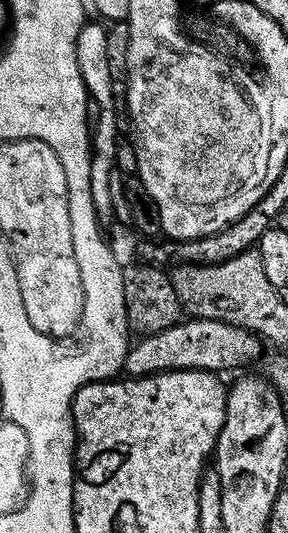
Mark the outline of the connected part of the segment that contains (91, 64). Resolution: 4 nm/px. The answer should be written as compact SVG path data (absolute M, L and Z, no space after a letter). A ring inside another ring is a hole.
M93 19L82 25L79 39L75 43L75 59L79 75L85 84L89 100L101 114L96 114L95 128L91 133L91 199L95 202L97 217L103 223L114 220L111 207L111 175L116 170L115 147L119 140L117 116L115 115L115 95L111 91L111 66L107 63L107 28L100 20ZM101 24L101 25L100 25Z

